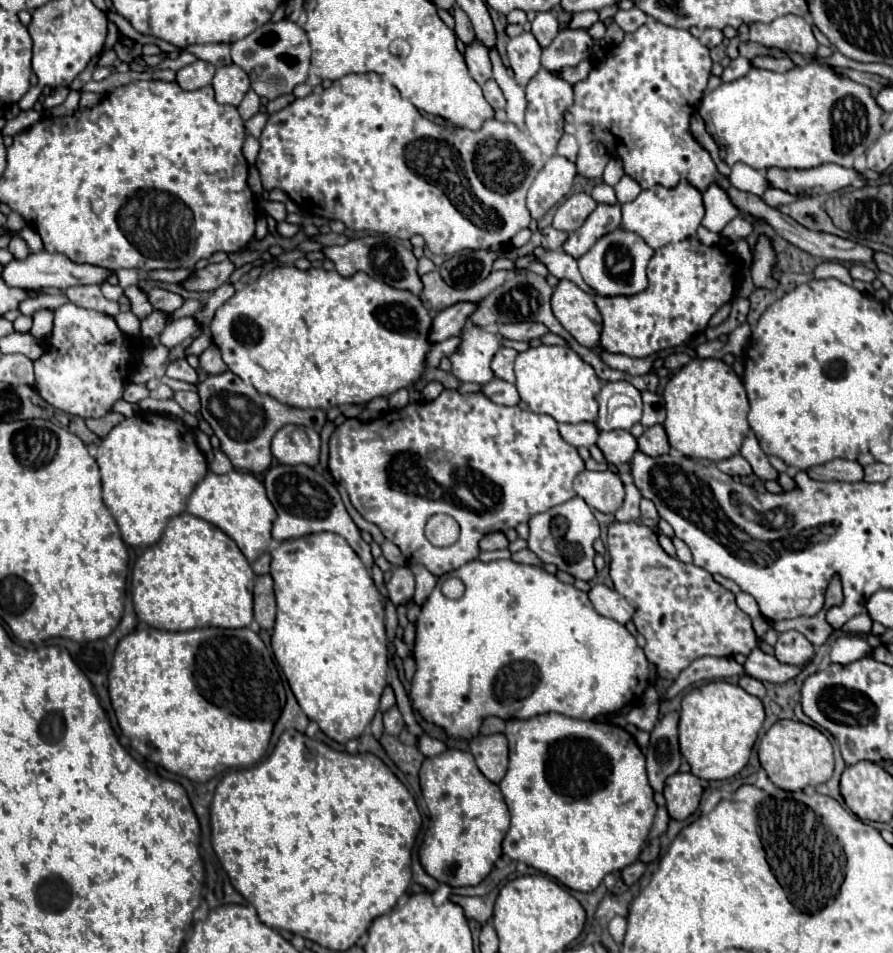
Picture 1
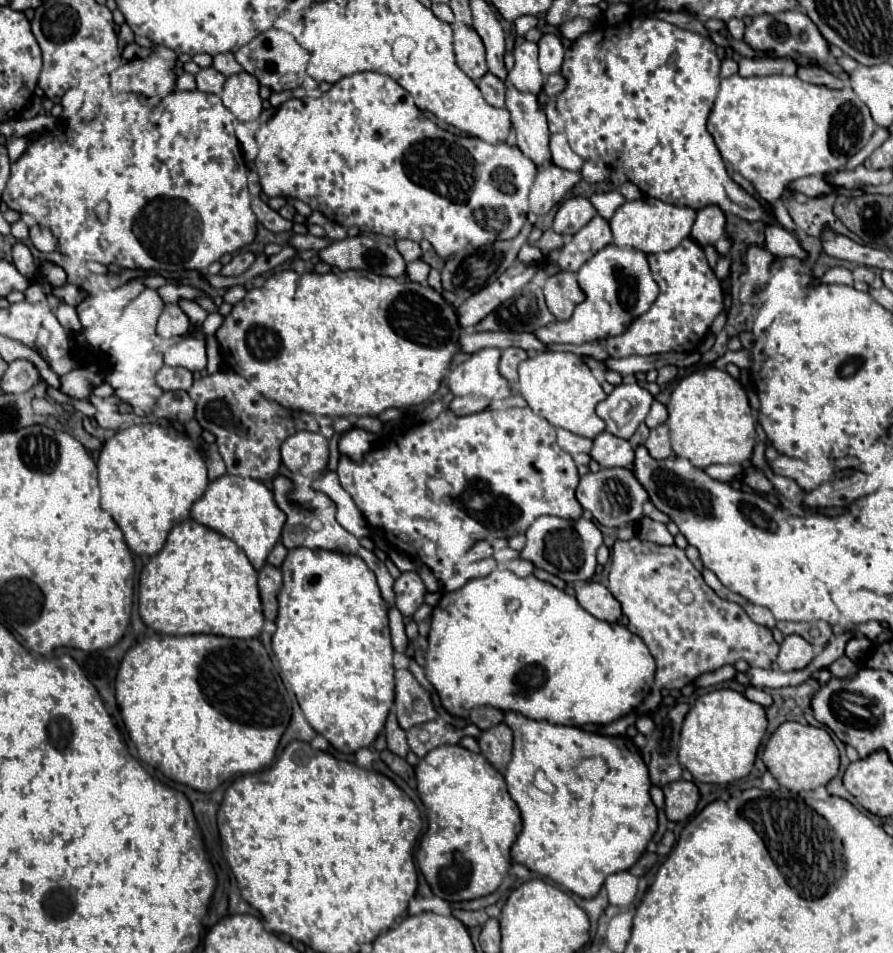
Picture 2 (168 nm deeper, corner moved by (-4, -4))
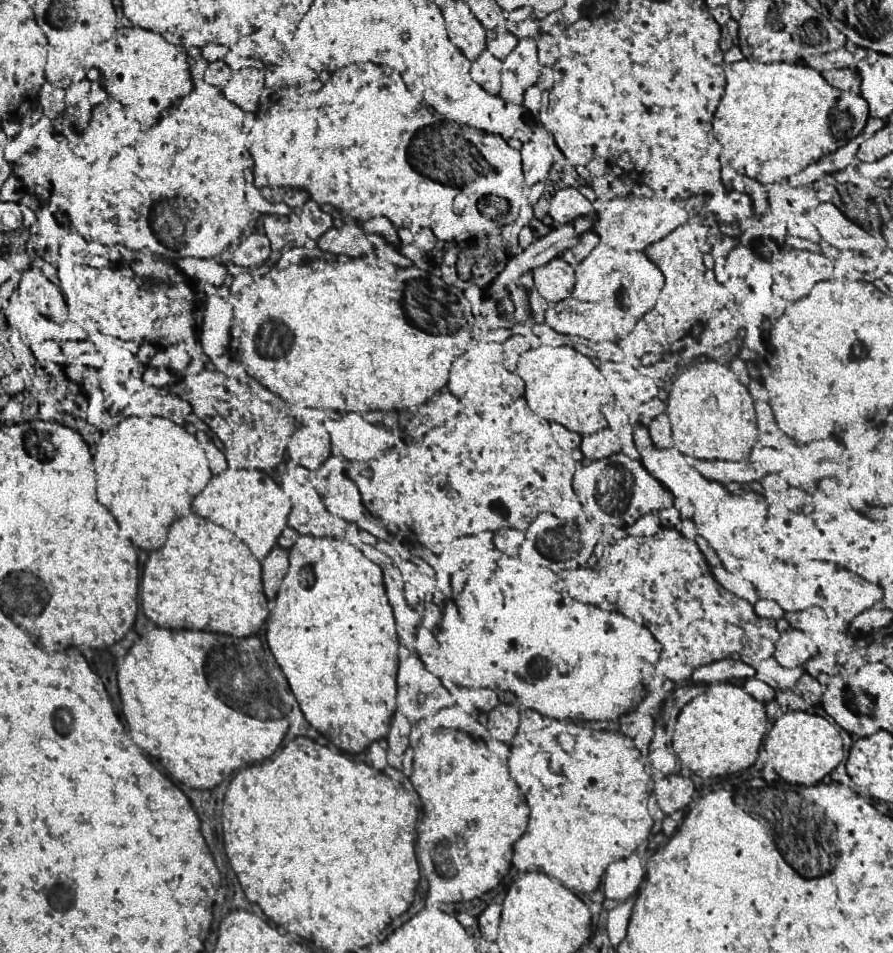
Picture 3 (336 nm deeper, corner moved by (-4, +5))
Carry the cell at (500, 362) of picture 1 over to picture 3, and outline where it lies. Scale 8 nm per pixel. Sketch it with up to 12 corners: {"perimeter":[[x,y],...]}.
{"perimeter":[[512,335],[502,343],[506,367],[514,371],[520,353],[530,349],[522,335]]}

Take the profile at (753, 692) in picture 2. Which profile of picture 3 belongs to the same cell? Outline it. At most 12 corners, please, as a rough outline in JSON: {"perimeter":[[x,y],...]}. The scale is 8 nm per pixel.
{"perimeter":[[760,679],[746,681],[744,691],[762,703],[774,699],[774,689]]}

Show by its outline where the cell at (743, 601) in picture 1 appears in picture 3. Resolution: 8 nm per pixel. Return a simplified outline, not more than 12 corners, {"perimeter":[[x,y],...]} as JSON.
{"perimeter":[[760,599],[754,605],[756,615],[782,619],[782,607],[776,601]]}

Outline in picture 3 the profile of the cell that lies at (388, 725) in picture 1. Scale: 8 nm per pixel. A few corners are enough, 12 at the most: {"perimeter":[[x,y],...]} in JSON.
{"perimeter":[[412,653],[398,667],[396,703],[418,723],[454,699]]}

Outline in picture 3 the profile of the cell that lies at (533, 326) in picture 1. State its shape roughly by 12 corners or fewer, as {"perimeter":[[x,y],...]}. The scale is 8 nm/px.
{"perimeter":[[600,243],[574,291],[548,307],[558,333],[628,335],[654,309],[664,273],[642,251]]}

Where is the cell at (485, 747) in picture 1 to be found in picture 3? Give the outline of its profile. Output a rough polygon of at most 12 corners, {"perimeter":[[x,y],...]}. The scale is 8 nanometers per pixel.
{"perimeter":[[502,703],[488,713],[492,737],[510,743],[520,709]]}

